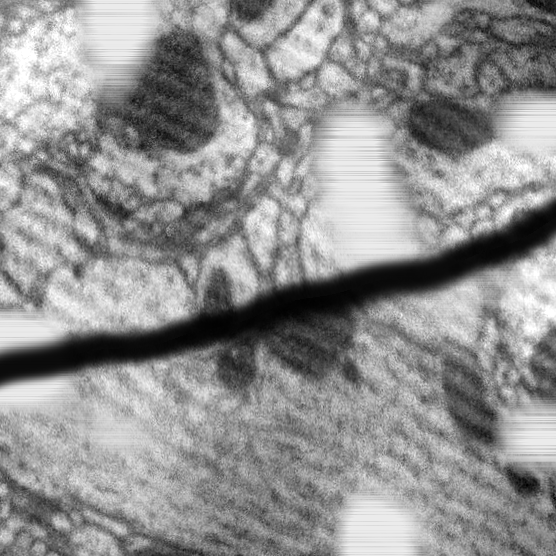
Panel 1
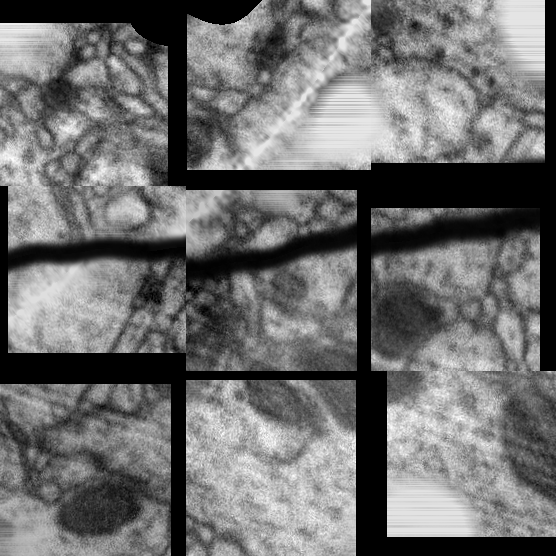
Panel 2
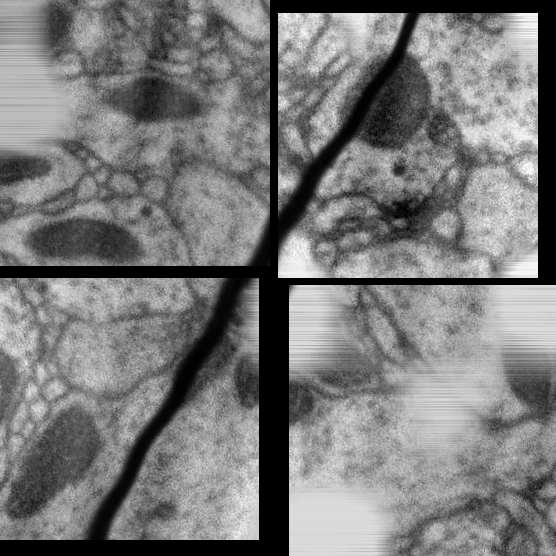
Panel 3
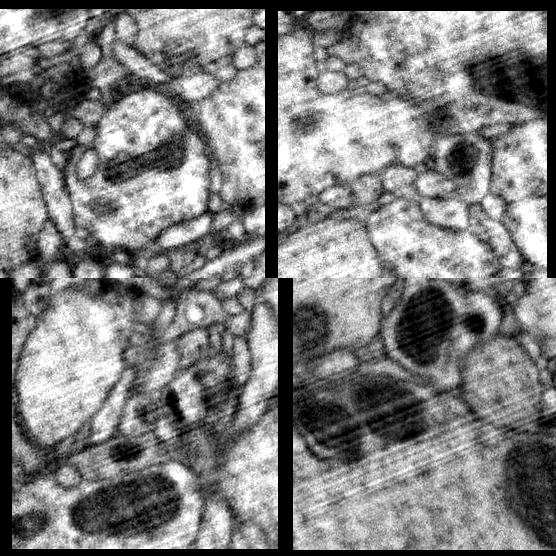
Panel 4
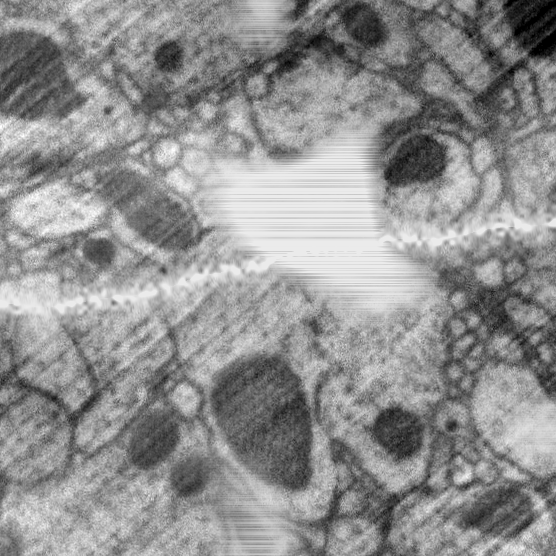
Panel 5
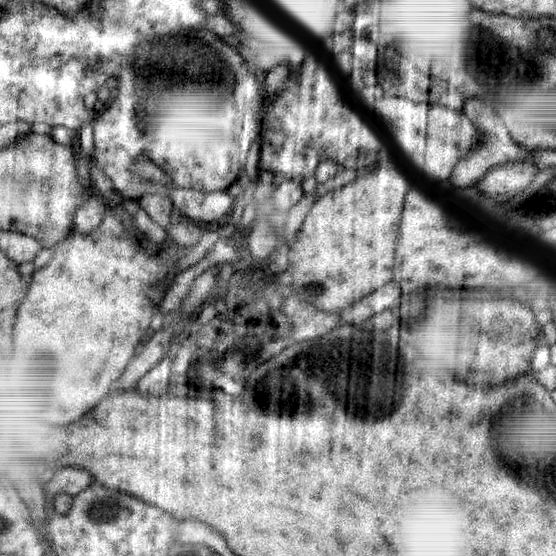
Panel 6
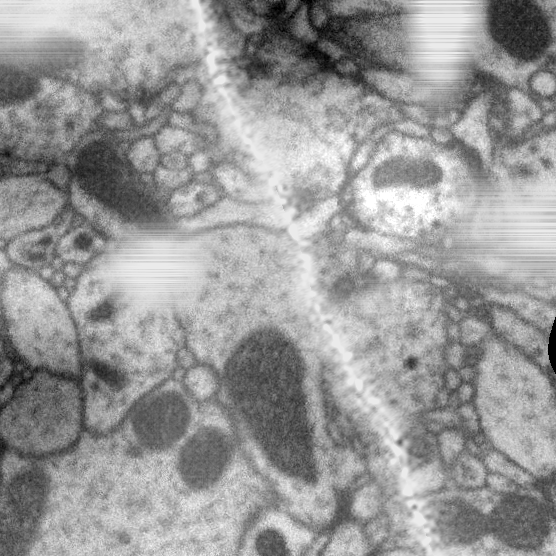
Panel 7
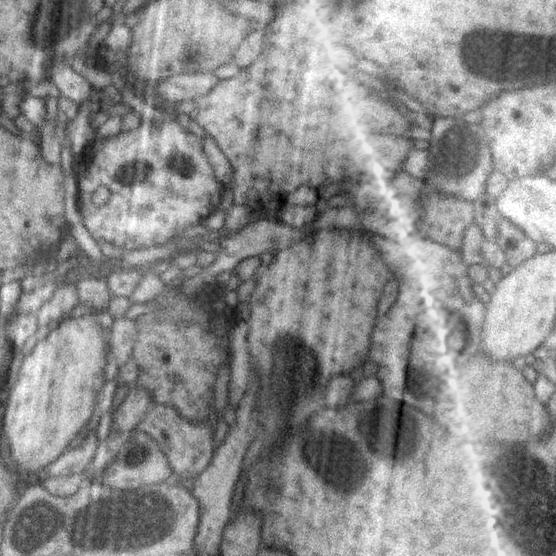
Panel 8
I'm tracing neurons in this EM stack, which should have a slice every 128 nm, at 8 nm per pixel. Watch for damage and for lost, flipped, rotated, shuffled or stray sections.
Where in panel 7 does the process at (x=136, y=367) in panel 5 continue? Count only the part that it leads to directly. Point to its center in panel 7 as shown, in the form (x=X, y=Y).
(x=130, y=339)

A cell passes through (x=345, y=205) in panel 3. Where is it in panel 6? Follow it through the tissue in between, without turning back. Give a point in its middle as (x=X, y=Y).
(x=199, y=206)

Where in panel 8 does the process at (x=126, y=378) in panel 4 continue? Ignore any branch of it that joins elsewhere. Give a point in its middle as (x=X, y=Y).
(x=74, y=461)

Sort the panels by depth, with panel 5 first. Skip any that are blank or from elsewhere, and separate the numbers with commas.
5, 7, 8, 4, 2, 6, 3, 1

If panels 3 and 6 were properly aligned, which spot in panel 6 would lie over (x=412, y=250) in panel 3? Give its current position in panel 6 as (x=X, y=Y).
(x=122, y=230)

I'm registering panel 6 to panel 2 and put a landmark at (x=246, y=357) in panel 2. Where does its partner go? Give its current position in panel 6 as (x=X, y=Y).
(x=266, y=376)

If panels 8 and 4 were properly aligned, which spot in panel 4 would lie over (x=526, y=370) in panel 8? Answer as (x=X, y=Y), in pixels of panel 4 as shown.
(x=544, y=372)

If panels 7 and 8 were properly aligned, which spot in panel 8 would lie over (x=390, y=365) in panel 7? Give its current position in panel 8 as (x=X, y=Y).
(x=170, y=363)

